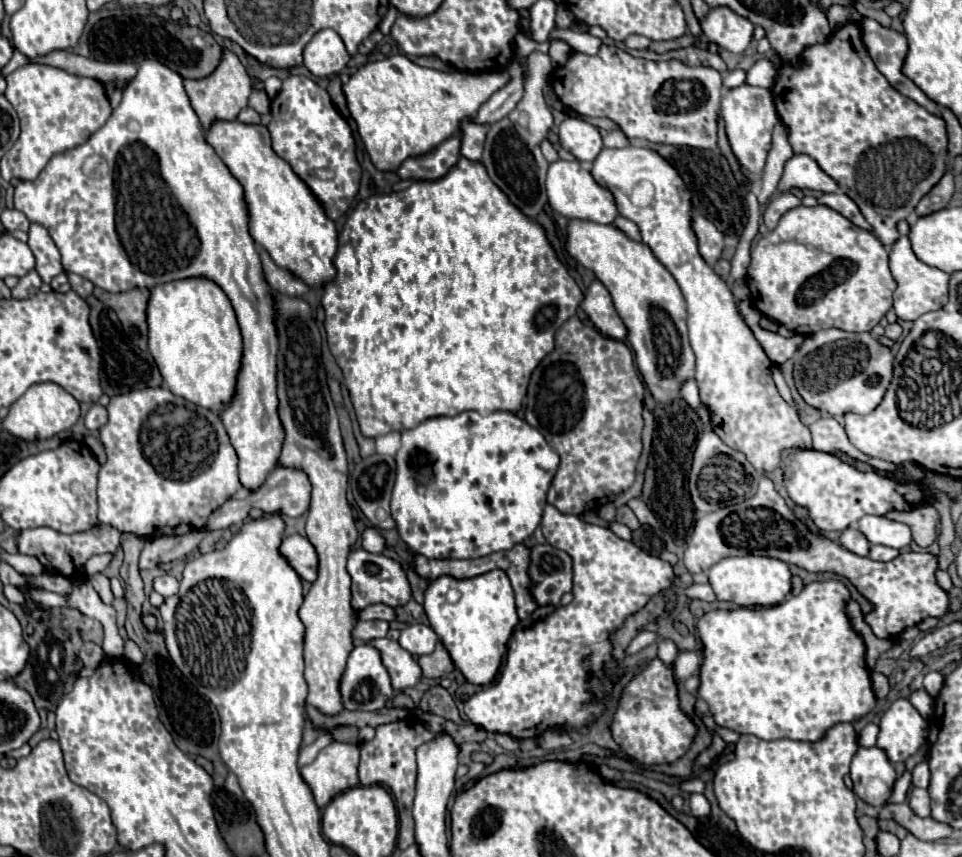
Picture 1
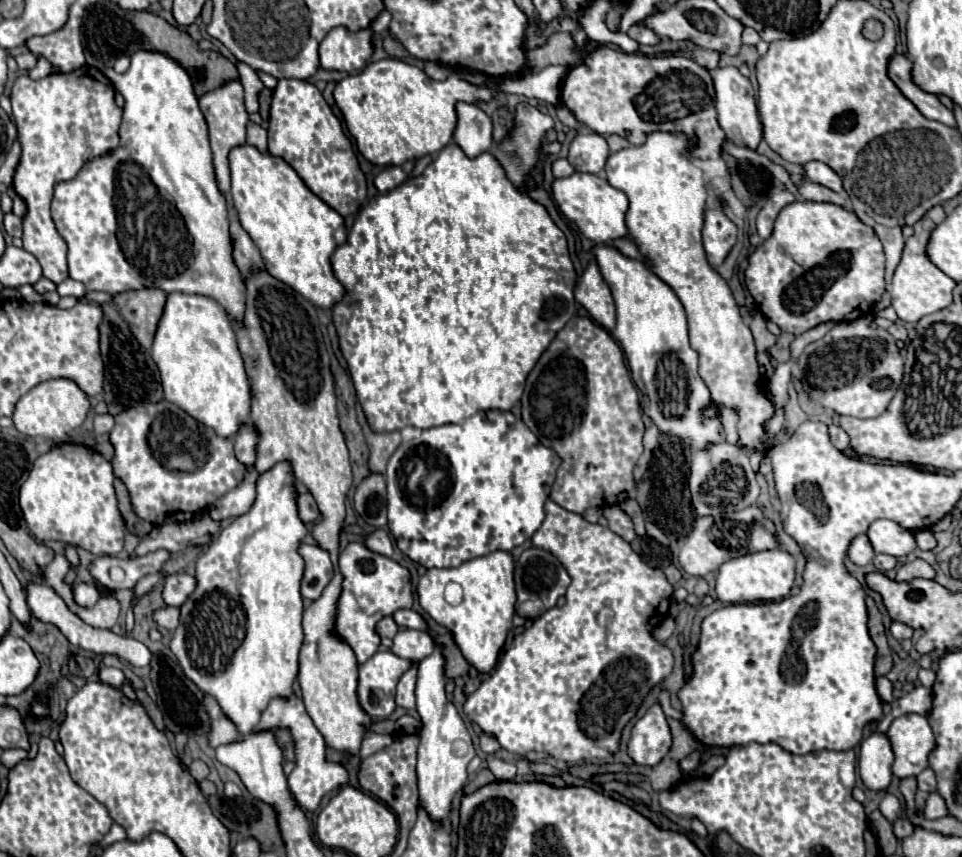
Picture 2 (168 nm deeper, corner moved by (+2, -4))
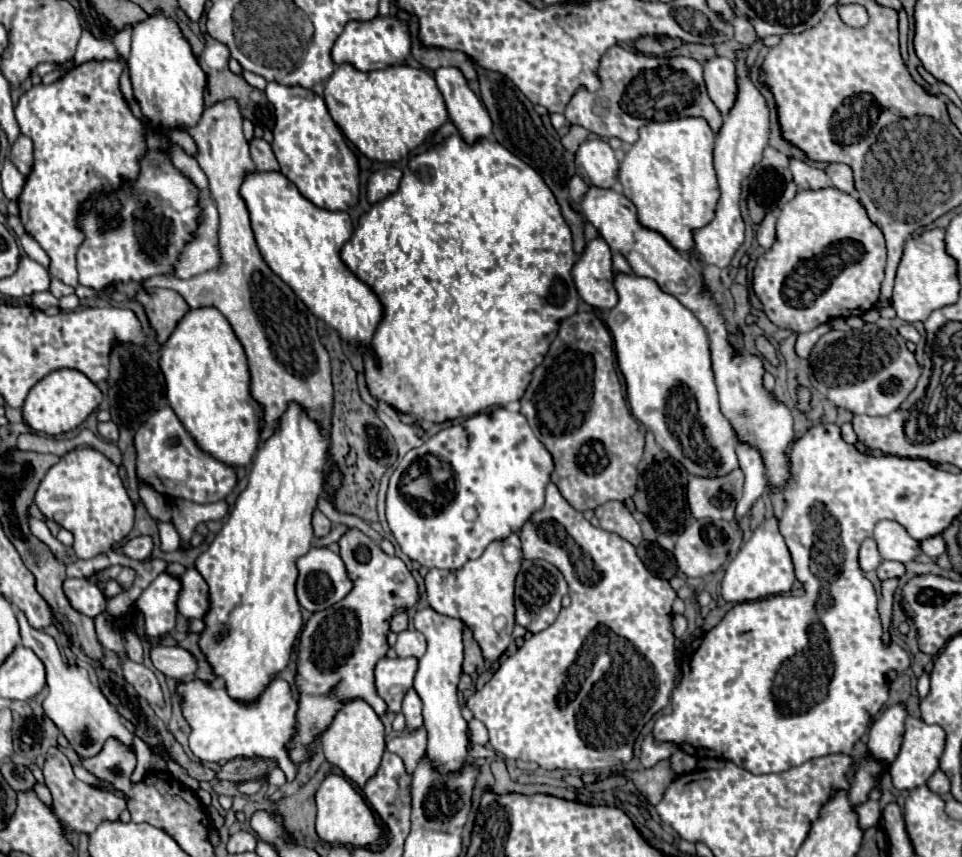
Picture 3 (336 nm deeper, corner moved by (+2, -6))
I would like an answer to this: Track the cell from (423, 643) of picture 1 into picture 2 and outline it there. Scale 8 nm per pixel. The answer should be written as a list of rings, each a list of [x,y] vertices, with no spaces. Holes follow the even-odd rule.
[[[401,628],[397,632],[397,636],[393,638],[391,650],[401,658],[411,658],[411,660],[419,662],[433,652],[433,640],[425,632]]]

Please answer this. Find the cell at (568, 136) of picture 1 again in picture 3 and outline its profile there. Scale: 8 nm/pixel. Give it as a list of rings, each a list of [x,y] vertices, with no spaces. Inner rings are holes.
[[[601,138],[585,140],[579,146],[575,154],[575,164],[577,168],[585,170],[585,176],[593,186],[611,188],[617,182],[619,160],[613,148]]]

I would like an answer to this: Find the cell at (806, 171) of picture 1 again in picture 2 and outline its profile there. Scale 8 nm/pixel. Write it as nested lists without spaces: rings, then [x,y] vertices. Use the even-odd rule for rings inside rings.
[[[809,162],[809,164],[805,164],[803,168],[805,168],[805,176],[807,176],[809,180],[813,180],[813,182],[817,182],[817,184],[823,184],[823,186],[839,192],[839,194],[843,192],[841,176],[839,176],[833,168],[829,168],[827,164],[823,164],[823,162]]]

